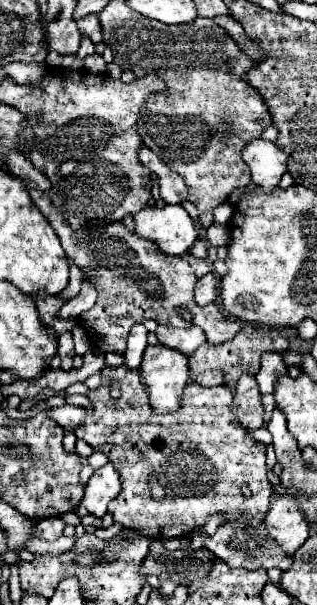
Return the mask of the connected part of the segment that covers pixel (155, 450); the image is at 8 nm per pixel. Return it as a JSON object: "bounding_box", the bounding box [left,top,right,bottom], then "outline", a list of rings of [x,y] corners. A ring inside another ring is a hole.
{"bounding_box":[75,365,273,539],"outline":[[[105,365],[101,369],[99,389],[87,391],[85,395],[89,397],[93,411],[87,413],[81,425],[75,427],[75,435],[87,441],[93,449],[103,451],[121,477],[121,497],[109,503],[109,511],[113,515],[114,522],[121,523],[123,527],[151,539],[170,539],[189,535],[193,529],[205,525],[211,515],[227,515],[231,519],[237,517],[239,521],[245,521],[247,517],[259,517],[259,519],[265,517],[271,495],[273,495],[271,483],[267,479],[267,467],[265,467],[265,445],[255,441],[235,421],[233,393],[229,387],[217,385],[217,387],[205,389],[197,383],[189,383],[185,387],[185,393],[181,395],[179,409],[169,415],[157,415],[151,409],[147,395],[143,393],[141,377],[137,371],[125,369],[125,365],[123,367]],[[109,379],[119,379],[121,399],[109,397]],[[155,475],[159,483],[165,487],[163,501],[151,499],[151,489],[147,487],[149,477],[155,477]],[[243,485],[249,485],[253,497],[245,499],[241,495]]]}

